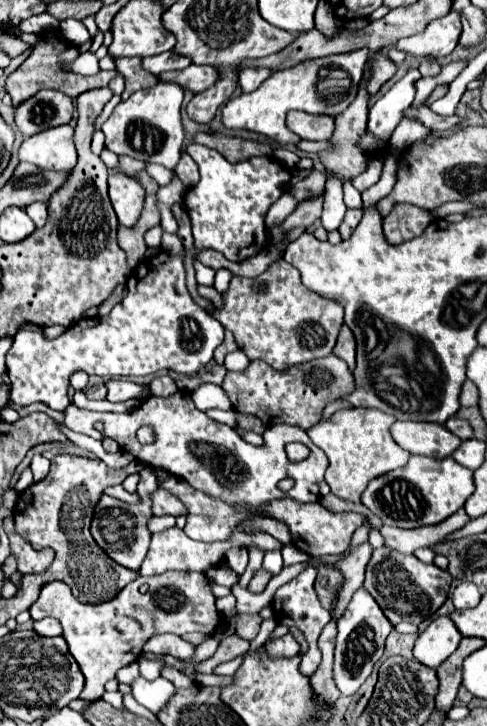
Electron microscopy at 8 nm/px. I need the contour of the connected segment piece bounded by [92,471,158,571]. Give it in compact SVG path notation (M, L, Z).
M150 471L146 475L146 481L144 481L144 493L142 493L142 501L140 503L128 505L128 503L124 503L120 499L102 495L100 497L100 503L96 505L94 519L92 519L92 537L106 551L106 555L110 559L114 559L122 567L128 567L128 569L138 571L140 565L142 565L142 561L144 561L144 557L146 557L148 543L150 543L150 531L148 531L146 523L152 517L152 511L150 511L150 495L152 495L152 491L156 487L158 487L156 475Z

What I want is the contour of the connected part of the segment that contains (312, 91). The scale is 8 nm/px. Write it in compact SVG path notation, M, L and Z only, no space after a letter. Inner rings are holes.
M356 49L350 53L310 59L294 67L274 71L250 95L244 93L228 101L222 109L222 123L226 129L234 129L234 131L246 129L246 131L266 135L278 141L280 145L296 145L300 137L286 127L286 113L290 109L298 109L314 115L330 115L330 117L340 115L356 97L358 83L362 79L362 71L368 55L370 55L368 49Z

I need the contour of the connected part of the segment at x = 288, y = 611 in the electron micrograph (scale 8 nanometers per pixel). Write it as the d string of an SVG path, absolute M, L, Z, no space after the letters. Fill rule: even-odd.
M306 567L300 575L296 575L292 581L288 581L286 585L278 587L278 591L274 593L274 601L272 601L272 611L274 611L274 619L278 625L284 625L284 627L298 627L306 641L308 641L308 653L302 657L302 663L300 663L300 669L306 673L306 675L312 675L316 671L316 665L320 663L320 649L316 645L320 633L322 633L322 627L332 619L330 617L330 611L326 611L318 597L316 597L316 591L314 591L314 579L316 579L316 567Z

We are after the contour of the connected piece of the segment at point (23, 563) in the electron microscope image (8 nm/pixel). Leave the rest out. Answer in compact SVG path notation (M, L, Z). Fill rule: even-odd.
M13 516L4 520L3 527L10 541L11 554L18 559L20 573L42 573L50 567L54 561L52 549L33 549L29 541L16 533Z

